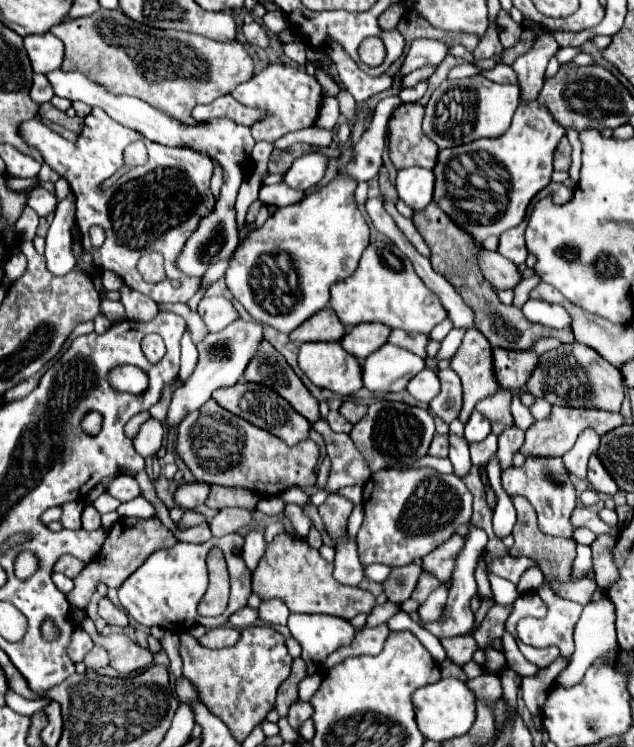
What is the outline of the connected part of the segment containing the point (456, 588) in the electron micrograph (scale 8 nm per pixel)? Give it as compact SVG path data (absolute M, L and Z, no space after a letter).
M469 526L469 532L465 536L465 544L461 548L461 552L457 554L457 564L455 564L455 572L451 576L451 590L449 590L449 598L445 604L445 610L441 614L441 620L435 620L433 624L423 624L419 618L419 612L411 612L411 620L417 622L421 628L425 628L427 632L431 632L437 638L451 638L451 636L463 636L467 632L471 632L473 628L473 612L469 610L469 600L473 594L477 594L477 586L475 586L475 568L479 564L479 558L483 554L487 546L487 534L483 528L477 526Z

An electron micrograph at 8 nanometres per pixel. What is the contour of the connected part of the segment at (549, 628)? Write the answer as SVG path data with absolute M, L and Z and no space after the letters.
M541 584L535 592L547 602L549 612L543 619L521 619L517 624L519 639L534 647L557 646L561 656L571 656L573 628L581 616L581 604L555 596L545 584Z

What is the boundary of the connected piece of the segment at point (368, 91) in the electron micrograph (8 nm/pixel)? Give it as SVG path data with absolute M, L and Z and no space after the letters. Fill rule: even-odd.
M329 44L325 48L325 52L333 58L333 62L337 66L337 72L341 76L341 82L345 84L345 88L349 88L349 92L353 94L353 98L357 102L363 102L363 100L371 98L373 94L393 86L393 78L387 76L387 74L383 74L379 78L371 78L365 72L361 72L357 68L357 64L337 44Z

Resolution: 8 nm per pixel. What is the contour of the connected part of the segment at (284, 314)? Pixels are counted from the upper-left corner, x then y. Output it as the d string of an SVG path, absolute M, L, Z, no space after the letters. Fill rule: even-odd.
M339 174L325 188L321 188L311 196L305 196L301 202L285 208L277 208L263 226L247 234L247 238L241 242L241 246L235 250L229 262L225 280L233 298L237 298L253 318L273 326L277 332L289 334L309 316L313 316L315 312L327 306L331 284L353 274L361 258L361 252L369 244L369 226L353 200L355 186L357 182Z

